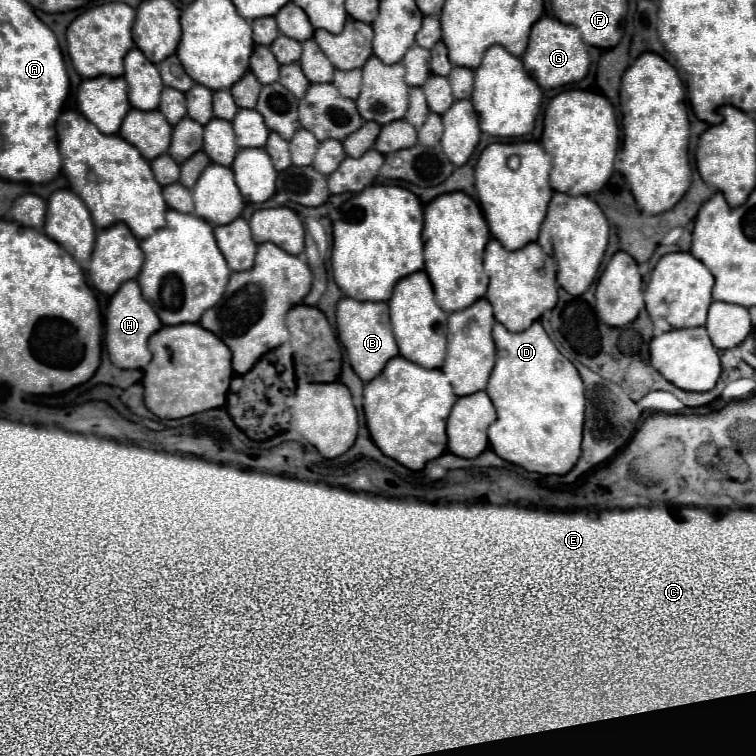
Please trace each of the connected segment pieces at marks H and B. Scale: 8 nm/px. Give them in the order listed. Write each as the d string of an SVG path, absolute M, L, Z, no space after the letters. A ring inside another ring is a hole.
M135 280L121 284L117 294L111 296L111 302L105 314L105 346L109 352L109 358L117 368L141 368L142 385L147 384L147 368L157 368L153 366L153 354L149 350L149 340L161 326L163 326L161 320L157 318L149 302L143 300L139 284Z
M341 298L336 306L336 331L338 338L345 346L349 364L353 366L355 374L369 382L373 380L387 364L387 360L399 354L391 322L389 322L389 308L385 302L359 302L353 298Z

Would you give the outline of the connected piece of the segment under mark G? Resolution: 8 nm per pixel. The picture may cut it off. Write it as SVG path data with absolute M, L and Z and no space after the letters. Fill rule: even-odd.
M543 16L541 20L537 20L533 24L533 30L529 36L529 46L527 46L525 54L521 56L521 60L523 60L525 70L531 74L531 78L541 88L547 88L547 90L583 80L587 76L589 64L591 64L587 46L583 44L579 30L559 22L557 18L549 18L549 16Z

